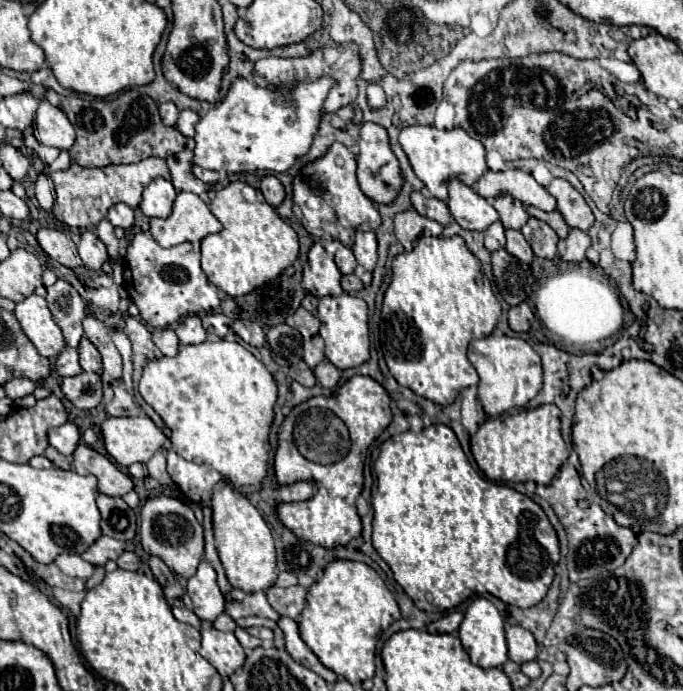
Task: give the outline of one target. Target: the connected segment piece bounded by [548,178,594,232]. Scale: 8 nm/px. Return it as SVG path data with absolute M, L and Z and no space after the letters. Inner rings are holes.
M554 178L552 184L548 186L548 192L556 198L556 202L558 202L556 210L564 216L564 220L570 228L580 228L586 232L594 224L594 214L592 214L590 206L568 180Z

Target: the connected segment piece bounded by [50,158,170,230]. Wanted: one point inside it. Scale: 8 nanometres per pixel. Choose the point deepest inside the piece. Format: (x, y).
(83, 195)

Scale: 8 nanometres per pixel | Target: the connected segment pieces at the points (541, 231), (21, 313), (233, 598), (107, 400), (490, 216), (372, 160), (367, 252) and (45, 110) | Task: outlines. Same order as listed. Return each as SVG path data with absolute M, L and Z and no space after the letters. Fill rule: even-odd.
M528 218L526 226L522 228L524 238L528 240L528 244L532 246L534 254L540 258L554 258L556 256L556 242L558 236L556 232L552 232L552 228L548 228L548 224L544 224L542 220L536 218Z
M32 294L16 304L16 320L20 322L24 334L36 346L44 358L56 358L64 348L64 336L58 324L52 320L48 304L44 298Z
M232 590L226 594L226 612L238 620L242 616L264 616L270 620L278 620L280 616L272 610L264 592L244 592Z
M114 382L104 388L104 408L108 416L136 416L138 414L132 394L126 392L122 382Z
M450 180L446 204L454 220L466 230L486 230L492 222L498 220L496 208L460 180Z
M372 122L362 124L358 146L360 146L360 154L358 154L358 184L360 184L362 192L374 202L382 202L382 204L392 202L396 198L400 186L402 186L402 178L400 178L398 160L396 160L394 152L388 146L386 130L380 124L372 124Z
M372 230L356 232L352 250L358 260L354 274L364 282L364 286L368 286L372 282L372 270L376 266L376 234Z
M48 100L40 102L32 128L34 128L34 138L40 144L58 150L68 150L76 140L74 128L66 118L66 114L60 108L52 106Z

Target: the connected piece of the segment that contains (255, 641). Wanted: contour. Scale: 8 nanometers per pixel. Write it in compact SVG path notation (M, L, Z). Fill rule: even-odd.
M236 628L236 638L240 640L240 644L244 646L244 648L258 648L258 646L262 646L262 640L260 638L256 638L256 636L250 636L244 628Z

